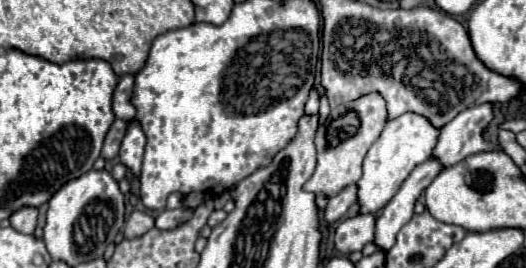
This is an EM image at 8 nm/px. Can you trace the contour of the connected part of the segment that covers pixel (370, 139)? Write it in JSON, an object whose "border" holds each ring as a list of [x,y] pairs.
{"border":[[[377,92],[363,94],[353,102],[345,102],[333,108],[329,118],[317,130],[315,136],[317,168],[303,188],[313,194],[325,194],[333,198],[345,186],[359,182],[361,162],[365,160],[365,154],[371,148],[371,144],[379,138],[385,124],[387,124],[387,106],[385,106],[385,98],[381,98],[381,94]]]}

